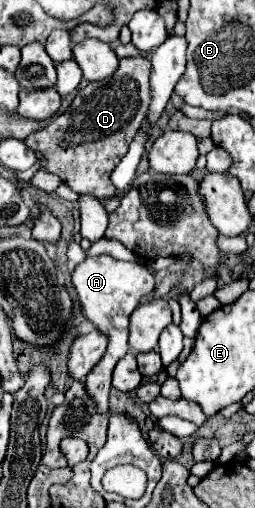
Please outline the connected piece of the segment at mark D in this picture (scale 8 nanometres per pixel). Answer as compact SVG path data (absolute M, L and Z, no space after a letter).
M122 59L112 77L88 83L84 89L80 89L76 93L72 105L62 115L58 115L50 125L46 125L46 129L32 133L26 139L26 145L32 151L42 153L46 157L44 167L50 173L58 175L78 195L88 193L98 199L112 197L116 191L114 191L114 185L110 183L108 177L110 177L112 169L118 165L118 161L128 153L128 145L132 143L134 135L138 133L138 129L148 113L148 105L150 105L148 79L150 79L150 61L148 59Z

